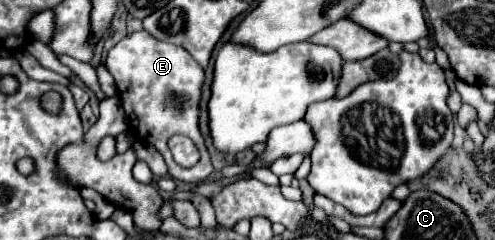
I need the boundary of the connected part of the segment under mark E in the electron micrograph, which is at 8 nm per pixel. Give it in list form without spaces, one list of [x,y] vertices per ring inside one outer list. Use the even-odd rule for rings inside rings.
[[[138,31],[128,37],[124,37],[120,43],[116,43],[108,57],[106,57],[106,69],[112,73],[120,97],[120,105],[130,121],[130,127],[134,129],[134,137],[142,145],[152,145],[166,161],[170,169],[170,177],[182,183],[198,185],[212,173],[210,153],[206,149],[204,137],[198,127],[200,119],[200,95],[204,85],[204,69],[190,57],[188,51],[184,51],[178,45],[164,43],[154,39],[152,35]],[[172,135],[186,135],[190,137],[200,151],[198,165],[184,169],[180,167],[168,149],[168,139]]]

